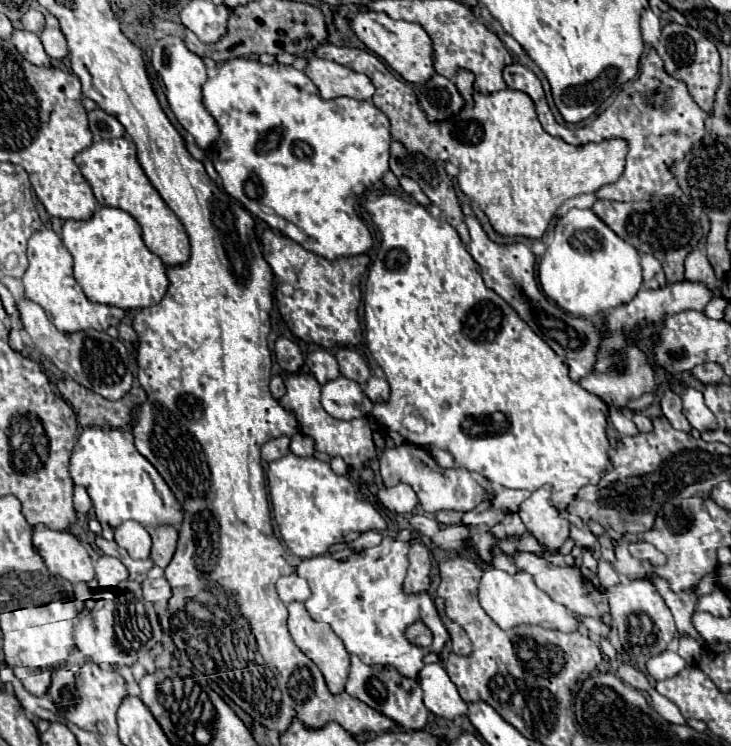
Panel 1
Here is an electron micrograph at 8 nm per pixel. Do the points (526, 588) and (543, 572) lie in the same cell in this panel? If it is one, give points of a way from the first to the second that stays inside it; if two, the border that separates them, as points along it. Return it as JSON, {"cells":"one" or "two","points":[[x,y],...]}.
{"cells":"two","points":[[519,571],[530,574],[540,590],[546,592],[554,602],[558,602],[558,604],[568,608],[577,617]]}

